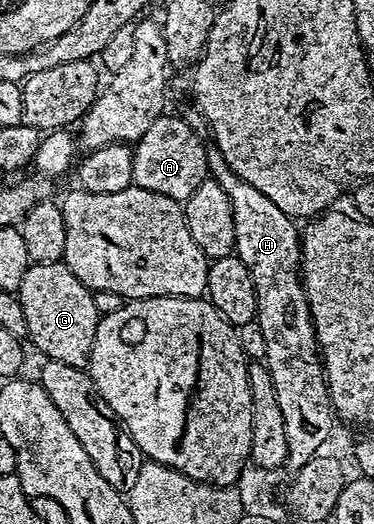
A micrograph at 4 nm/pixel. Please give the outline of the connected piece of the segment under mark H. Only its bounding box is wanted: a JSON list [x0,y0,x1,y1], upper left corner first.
[207,146,335,466]

